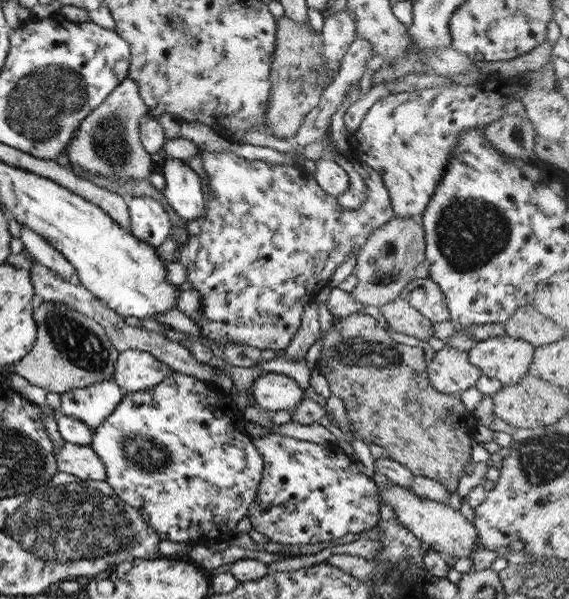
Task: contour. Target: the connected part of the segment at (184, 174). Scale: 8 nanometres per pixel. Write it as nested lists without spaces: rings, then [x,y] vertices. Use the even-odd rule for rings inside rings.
[[[184,157],[164,161],[161,175],[165,180],[161,190],[168,206],[183,221],[194,222],[203,212],[201,180],[188,167]]]

